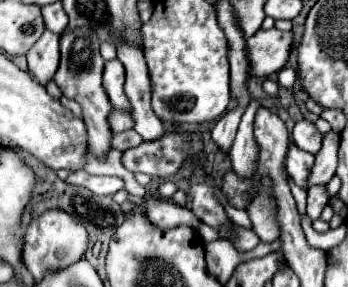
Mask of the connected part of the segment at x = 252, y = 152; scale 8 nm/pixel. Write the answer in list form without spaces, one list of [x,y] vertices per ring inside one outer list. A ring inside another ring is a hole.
[[[252,100],[242,116],[242,122],[238,126],[234,144],[230,148],[230,158],[232,158],[232,170],[238,176],[254,176],[256,172],[256,142],[254,142],[254,118],[256,112],[262,108],[260,100]]]

